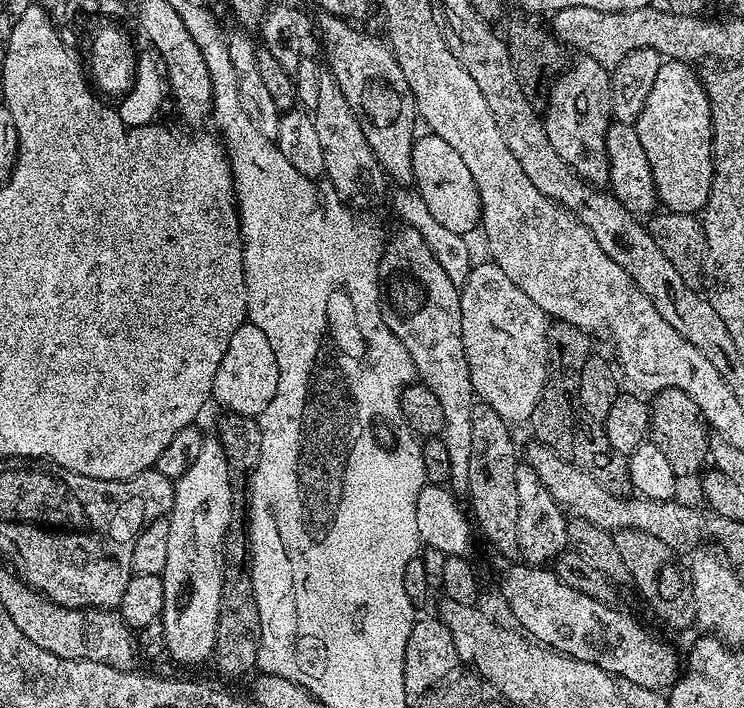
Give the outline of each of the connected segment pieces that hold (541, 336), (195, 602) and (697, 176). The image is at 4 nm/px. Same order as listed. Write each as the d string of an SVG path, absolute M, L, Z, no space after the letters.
M491 262L477 263L465 278L460 288L460 305L462 306L462 342L466 350L466 362L470 366L470 382L473 393L483 403L489 404L504 420L531 421L532 411L538 406L540 397L544 395L544 385L550 379L548 368L548 329L550 318L502 270Z
M205 438L202 442L202 451L198 458L194 458L190 470L182 474L180 479L175 481L176 493L172 503L172 511L167 517L170 522L170 543L166 566L162 573L164 577L164 612L160 616L160 621L164 624L166 642L164 643L167 655L173 656L180 664L200 664L203 660L211 661L216 651L216 631L218 630L218 610L222 602L222 578L224 577L224 547L226 546L226 530L232 521L232 487L230 486L230 470L226 466L226 454L222 450L219 439Z
M665 59L634 125L642 150L646 150L646 159L650 162L657 201L669 212L691 216L703 213L712 185L712 111L703 79L698 72L696 76L694 69L691 63Z

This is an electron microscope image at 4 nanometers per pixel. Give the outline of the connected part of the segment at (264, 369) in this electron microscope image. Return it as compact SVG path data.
M250 323L240 324L234 332L226 352L218 366L212 387L213 401L215 400L224 410L237 416L259 417L266 406L276 399L278 390L278 362L270 340L258 326Z

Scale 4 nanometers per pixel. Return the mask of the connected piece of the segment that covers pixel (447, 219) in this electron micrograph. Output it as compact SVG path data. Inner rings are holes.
M421 135L412 146L412 178L415 191L420 193L422 202L426 202L426 210L434 214L434 222L461 234L469 234L475 228L477 231L480 195L474 178L470 178L470 170L466 170L466 162L454 154L454 146L446 146L446 142L438 136Z

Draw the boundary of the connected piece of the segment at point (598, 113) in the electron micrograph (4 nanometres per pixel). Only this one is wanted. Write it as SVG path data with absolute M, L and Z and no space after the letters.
M587 54L579 57L569 68L565 67L552 81L543 113L546 138L562 162L566 162L584 179L585 184L608 184L608 155L606 134L614 123L612 119L612 74L603 68L597 57Z

